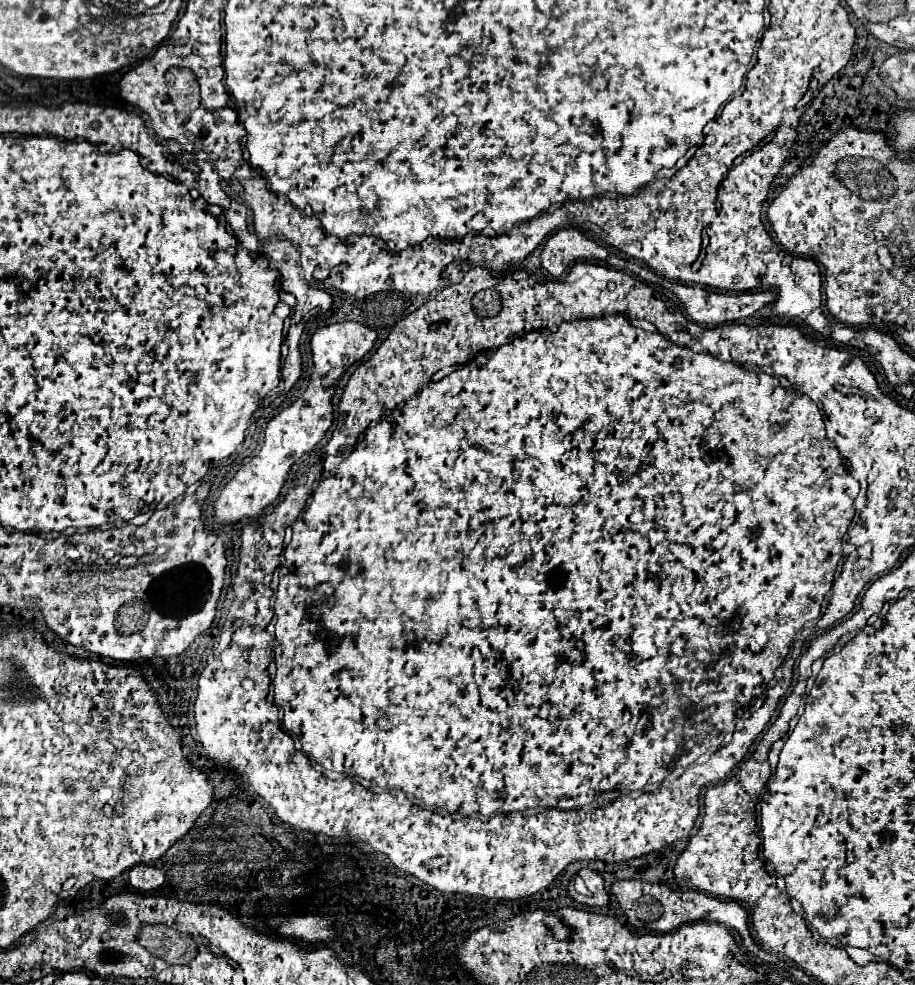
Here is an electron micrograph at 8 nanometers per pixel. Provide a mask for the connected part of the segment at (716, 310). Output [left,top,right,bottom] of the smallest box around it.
[673,284,775,326]

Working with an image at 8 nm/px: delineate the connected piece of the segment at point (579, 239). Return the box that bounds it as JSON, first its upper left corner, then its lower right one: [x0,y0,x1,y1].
[541,228,609,278]

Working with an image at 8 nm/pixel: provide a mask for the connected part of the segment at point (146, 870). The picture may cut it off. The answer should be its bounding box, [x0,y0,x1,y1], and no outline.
[129,864,165,892]

